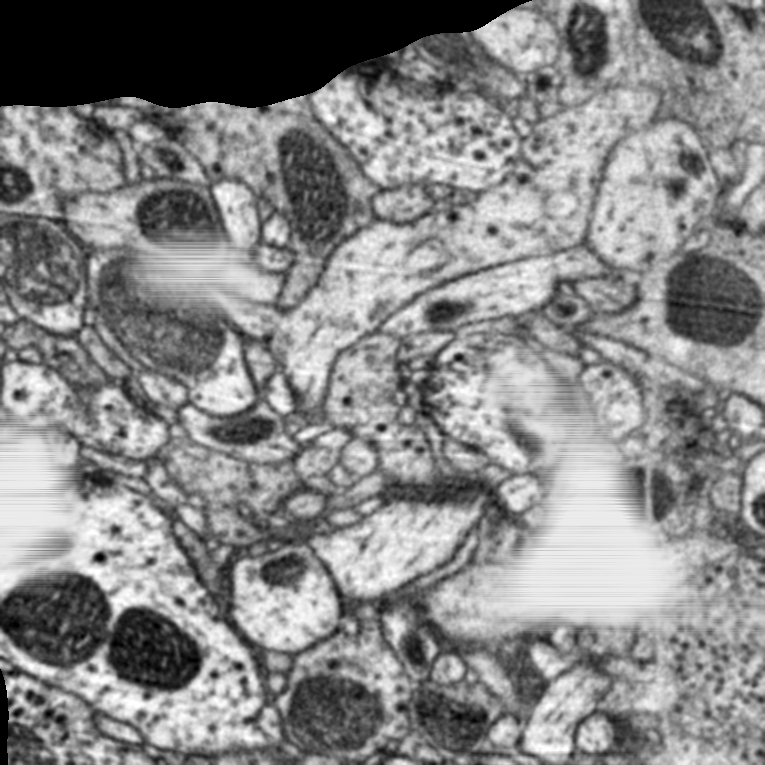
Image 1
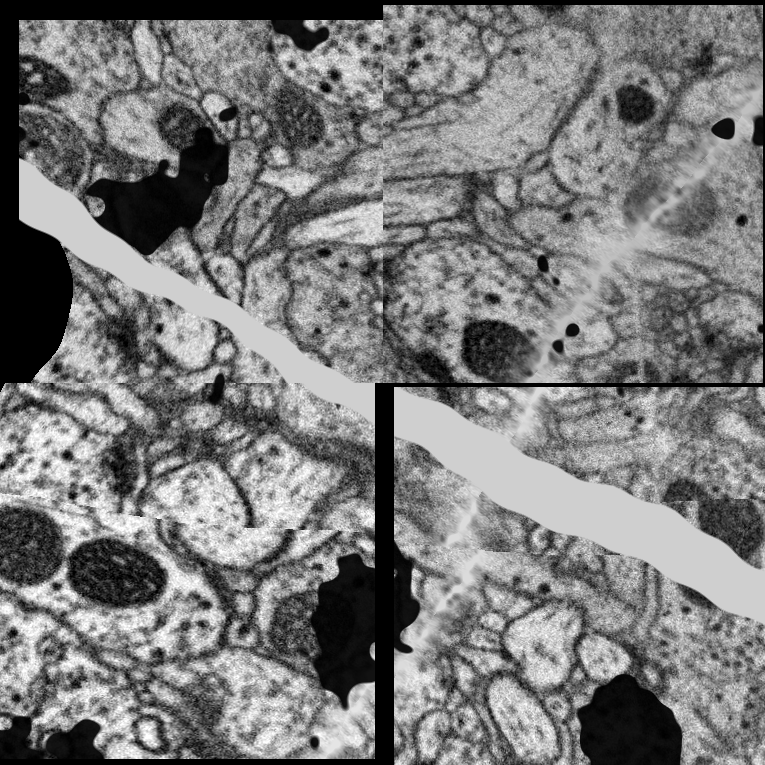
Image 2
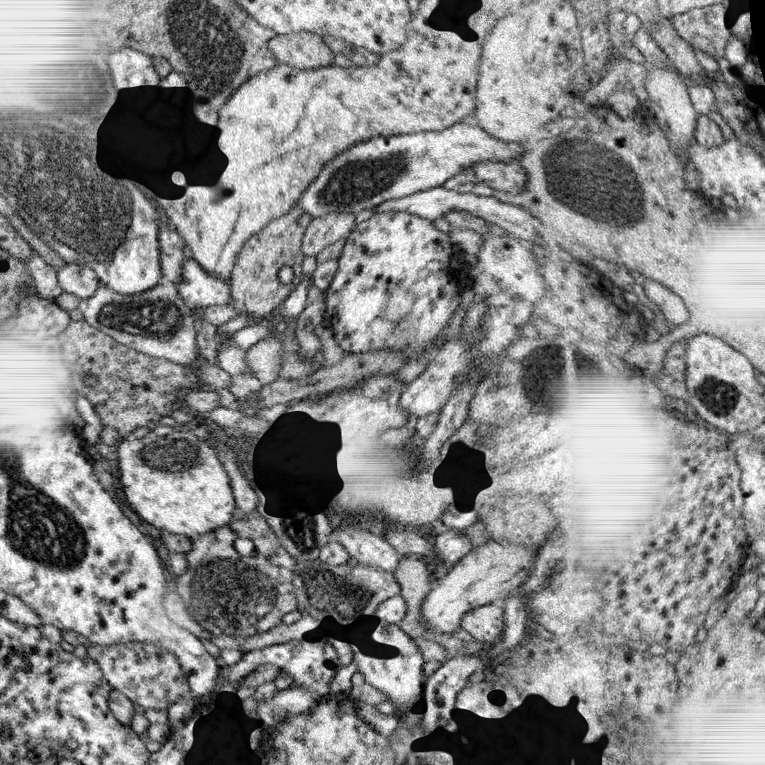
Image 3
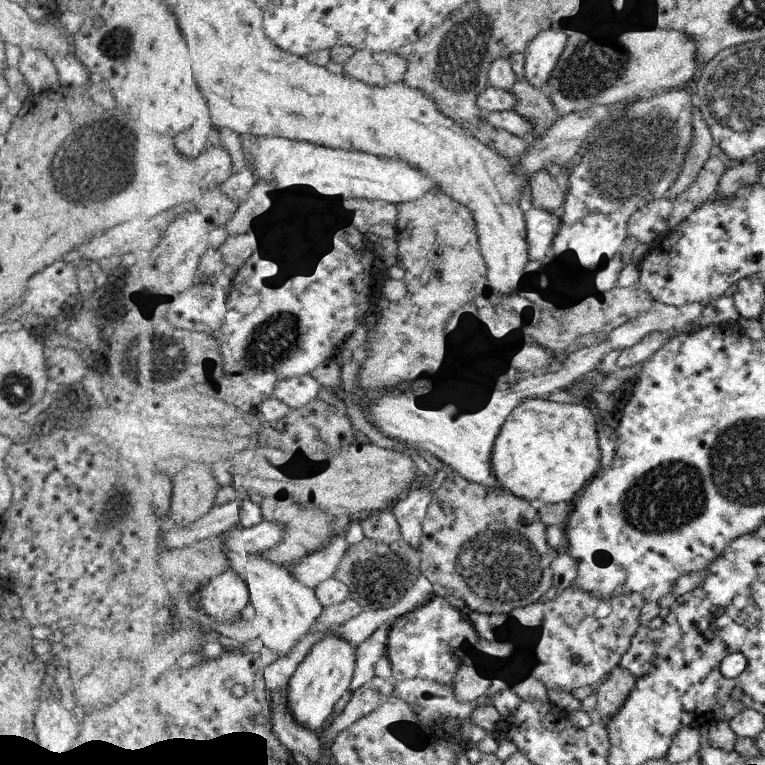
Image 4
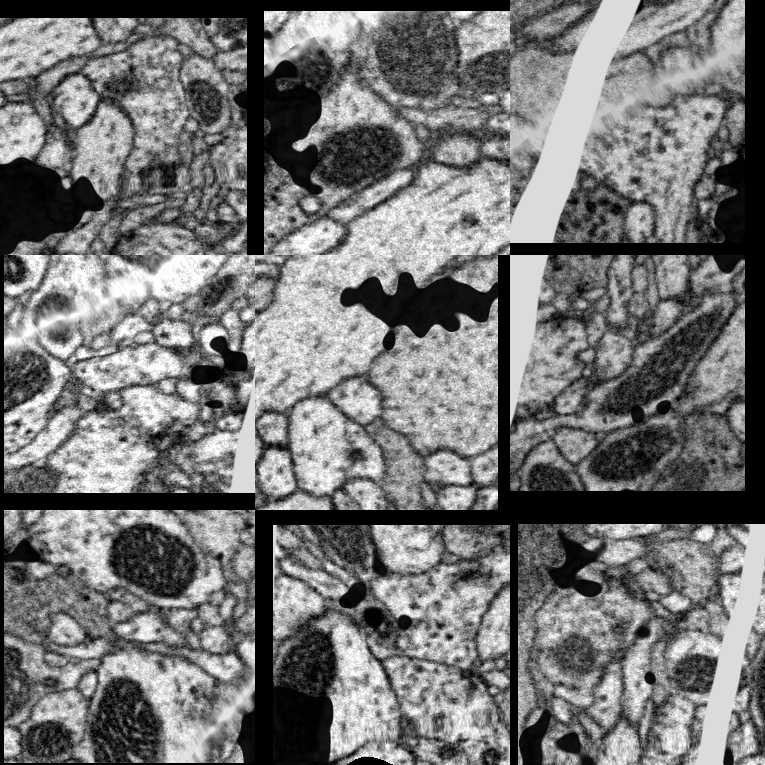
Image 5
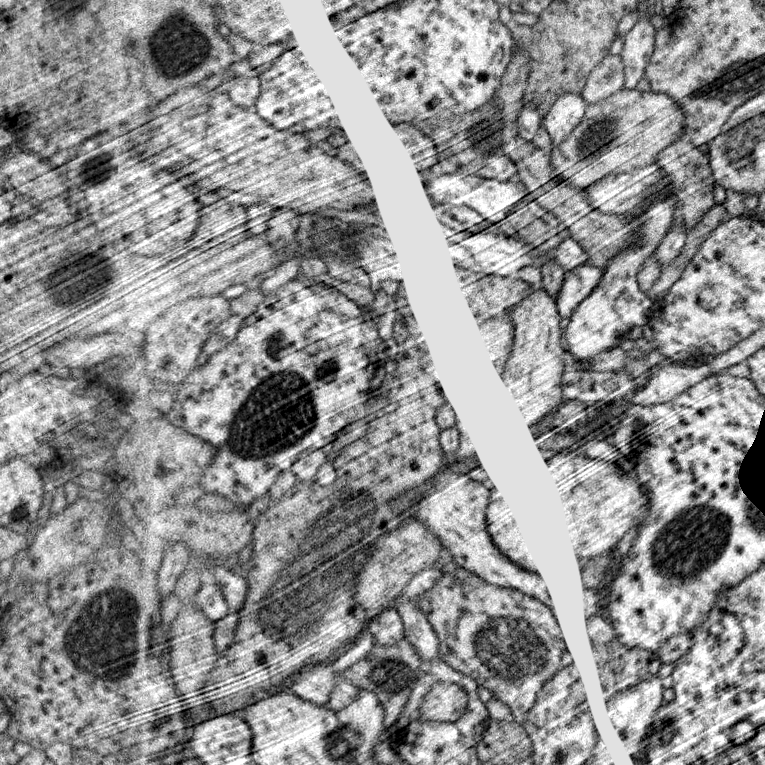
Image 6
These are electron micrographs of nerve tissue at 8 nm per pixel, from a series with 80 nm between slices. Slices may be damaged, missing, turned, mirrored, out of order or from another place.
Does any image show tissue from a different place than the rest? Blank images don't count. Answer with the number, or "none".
5

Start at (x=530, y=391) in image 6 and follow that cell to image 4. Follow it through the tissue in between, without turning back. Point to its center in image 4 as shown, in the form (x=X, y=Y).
(x=251, y=86)

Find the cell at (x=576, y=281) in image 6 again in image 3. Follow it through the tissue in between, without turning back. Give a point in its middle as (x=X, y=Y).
(x=198, y=288)

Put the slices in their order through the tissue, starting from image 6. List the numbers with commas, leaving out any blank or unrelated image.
6, 2, 4, 1, 3

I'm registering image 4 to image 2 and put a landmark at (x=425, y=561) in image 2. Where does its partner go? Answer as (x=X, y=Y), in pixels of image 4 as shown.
(x=390, y=500)

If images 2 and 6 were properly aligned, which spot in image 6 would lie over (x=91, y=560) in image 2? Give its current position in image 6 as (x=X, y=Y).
(x=705, y=526)

